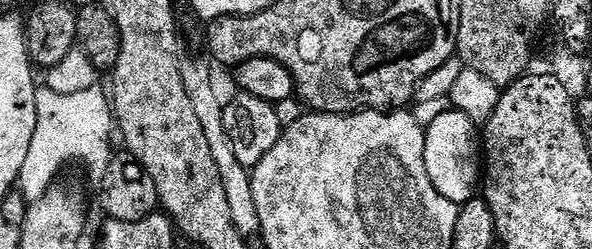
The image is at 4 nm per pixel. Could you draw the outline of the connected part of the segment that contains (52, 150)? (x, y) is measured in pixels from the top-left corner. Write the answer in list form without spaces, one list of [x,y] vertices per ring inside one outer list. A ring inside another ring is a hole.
[[[102,84],[79,91],[78,93],[61,94],[49,86],[40,86],[36,91],[36,127],[32,134],[30,158],[43,167],[61,167],[65,162],[81,159],[94,176],[101,178],[113,156],[111,149],[111,133],[115,131],[115,117],[112,113],[108,92]],[[46,113],[63,113],[63,119],[45,119]]]

